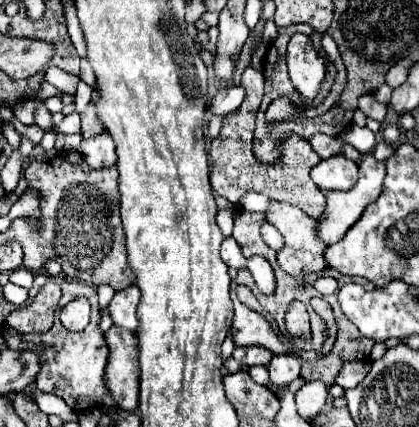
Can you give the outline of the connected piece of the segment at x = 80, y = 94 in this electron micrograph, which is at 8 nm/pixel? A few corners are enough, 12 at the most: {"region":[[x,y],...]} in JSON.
{"region":[[79,82],[75,92],[77,112],[91,102],[91,86]]}

